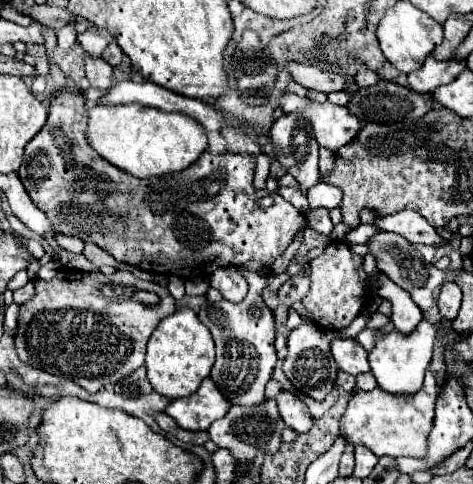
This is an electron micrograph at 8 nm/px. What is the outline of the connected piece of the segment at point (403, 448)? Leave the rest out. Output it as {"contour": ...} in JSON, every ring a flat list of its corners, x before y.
{"contour":[[426,370,422,388,414,396,394,396,382,388,370,392,356,390,348,402,344,416,340,418,340,432,346,440,354,444,364,444,376,456,410,456,424,458,428,448,428,434,434,424,434,402,438,398,438,384,434,374]]}

